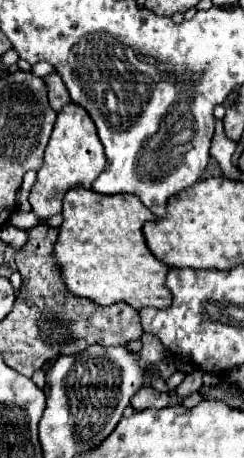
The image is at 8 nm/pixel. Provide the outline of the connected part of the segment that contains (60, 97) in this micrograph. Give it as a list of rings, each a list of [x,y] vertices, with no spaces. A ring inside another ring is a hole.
[[[52,72],[48,76],[44,76],[44,82],[46,82],[46,90],[48,90],[48,102],[50,102],[50,108],[54,112],[60,112],[70,100],[68,100],[68,90],[62,82],[62,78]]]

